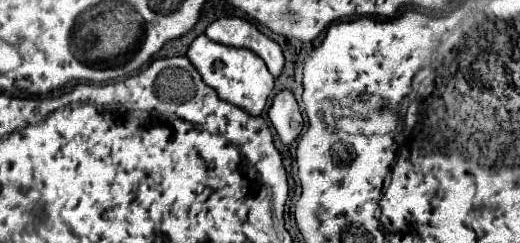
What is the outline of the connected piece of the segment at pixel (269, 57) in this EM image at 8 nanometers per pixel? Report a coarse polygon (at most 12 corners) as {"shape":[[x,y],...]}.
{"shape":[[220,17],[206,27],[216,43],[254,51],[274,77],[280,45],[246,19]]}

